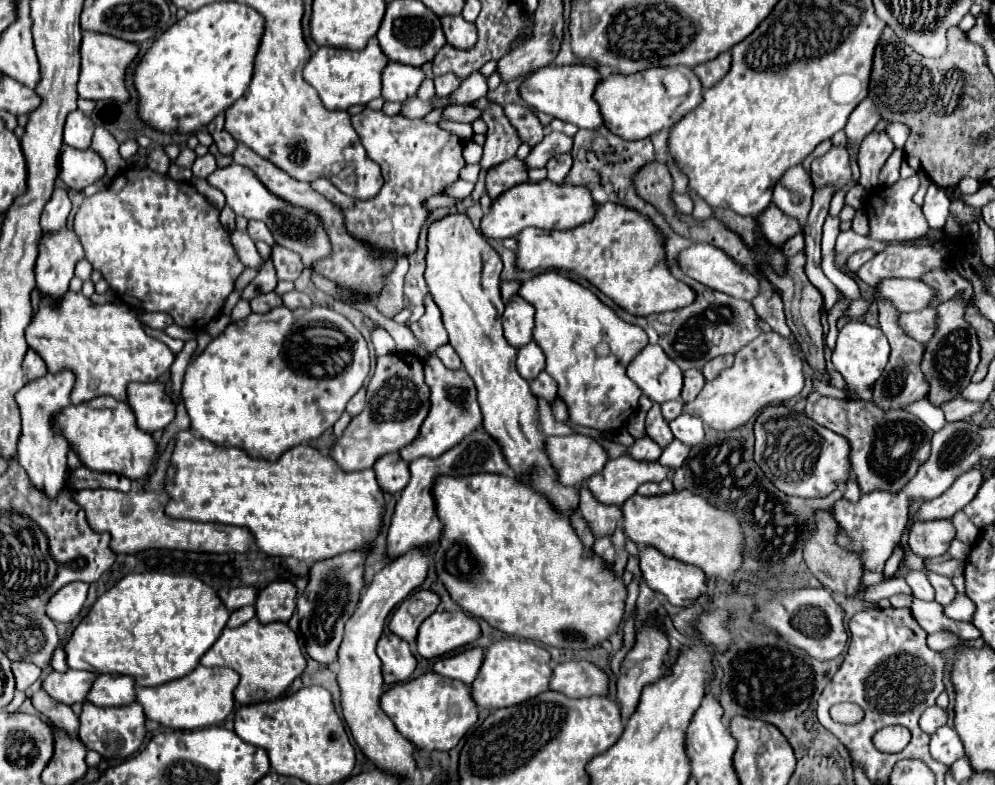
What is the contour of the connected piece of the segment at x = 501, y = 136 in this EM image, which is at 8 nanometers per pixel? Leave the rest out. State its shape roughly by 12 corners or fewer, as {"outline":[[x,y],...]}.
{"outline":[[485,96],[474,105],[488,124],[480,158],[488,170],[512,158],[522,142],[504,110]]}

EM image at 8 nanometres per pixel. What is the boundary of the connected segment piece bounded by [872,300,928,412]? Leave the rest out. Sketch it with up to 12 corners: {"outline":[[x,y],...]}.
{"outline":[[878,300],[892,354],[872,388],[884,412],[926,398],[924,344],[896,328],[898,310]]}

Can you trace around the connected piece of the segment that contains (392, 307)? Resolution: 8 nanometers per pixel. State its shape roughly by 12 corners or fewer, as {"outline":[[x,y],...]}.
{"outline":[[408,256],[386,277],[376,308],[393,318],[404,307]]}

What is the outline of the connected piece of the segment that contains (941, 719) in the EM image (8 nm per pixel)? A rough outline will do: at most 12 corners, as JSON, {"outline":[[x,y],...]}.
{"outline":[[932,706],[920,716],[924,734],[936,732],[948,720],[946,710]]}

